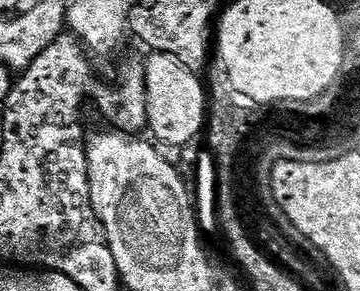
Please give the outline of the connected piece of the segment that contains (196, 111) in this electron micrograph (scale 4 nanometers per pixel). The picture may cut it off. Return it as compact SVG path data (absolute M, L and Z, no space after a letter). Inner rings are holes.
M153 52L149 61L144 61L145 85L147 86L147 125L153 131L154 141L162 140L165 144L189 144L197 135L202 135L207 124L207 88L202 77L196 72L187 70L179 58L171 58L171 54Z

